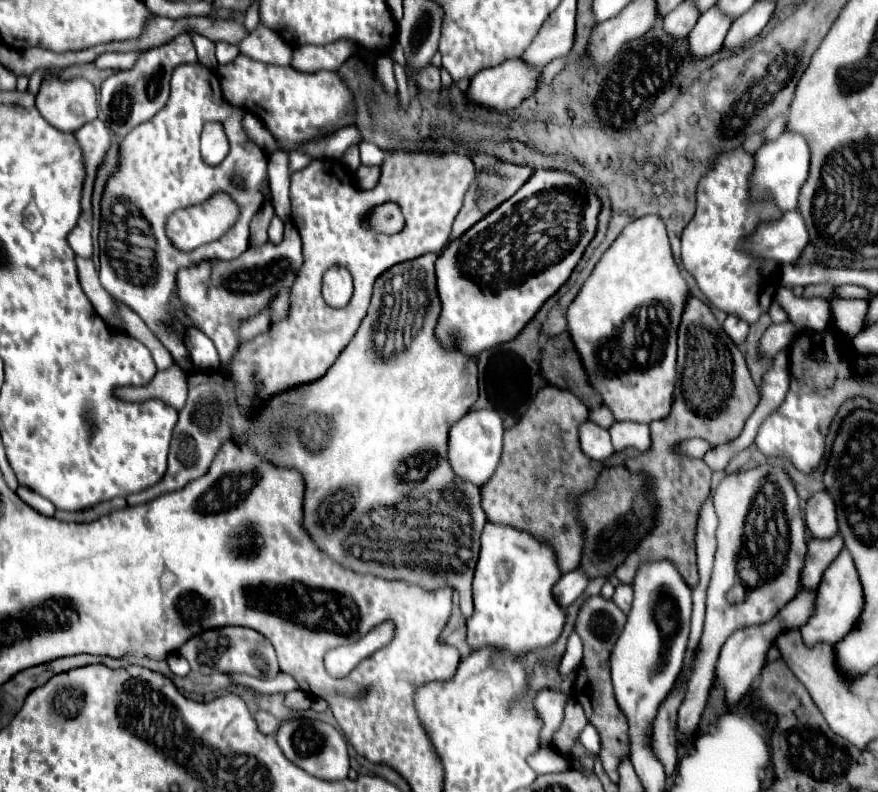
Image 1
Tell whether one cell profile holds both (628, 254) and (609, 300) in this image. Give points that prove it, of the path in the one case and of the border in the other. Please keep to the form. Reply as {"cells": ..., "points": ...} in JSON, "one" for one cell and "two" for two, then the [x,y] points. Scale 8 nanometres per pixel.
{"cells":"one","points":[[610,277]]}

